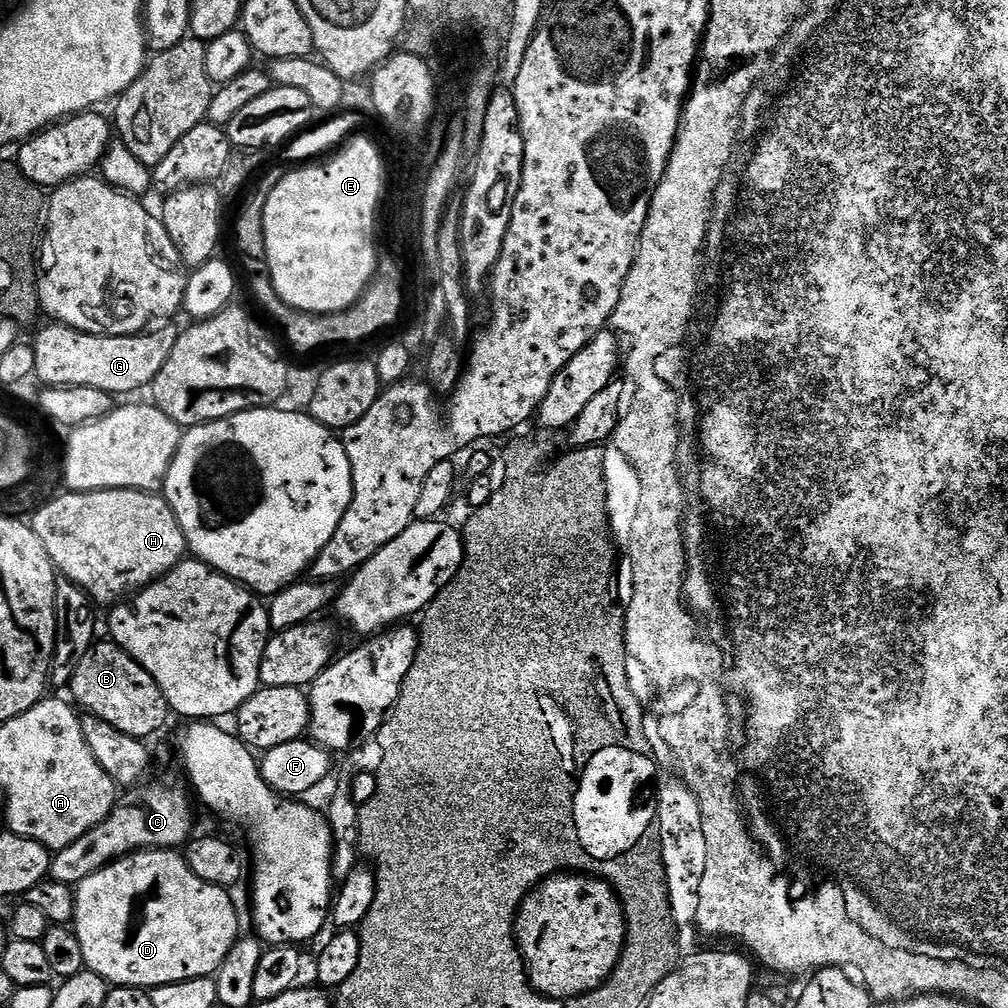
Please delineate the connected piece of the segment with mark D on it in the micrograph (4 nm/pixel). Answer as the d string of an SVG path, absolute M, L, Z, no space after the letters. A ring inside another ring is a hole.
M146 848L121 856L119 860L113 860L105 868L100 868L94 874L82 878L80 883L75 885L74 899L72 901L72 920L74 931L78 938L78 946L82 946L82 958L85 969L98 974L102 979L107 980L109 985L121 988L143 988L151 990L158 986L166 986L174 982L186 982L203 976L215 977L219 966L234 947L236 941L242 936L240 931L240 920L236 917L236 904L232 901L233 893L226 888L219 888L210 882L202 882L194 870L186 863L179 851L166 848Z

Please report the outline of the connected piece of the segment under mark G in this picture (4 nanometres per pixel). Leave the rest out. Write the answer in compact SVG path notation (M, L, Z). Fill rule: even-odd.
M48 322L30 344L34 352L35 379L40 379L41 385L49 388L94 386L94 390L113 394L147 389L158 370L162 370L166 358L170 358L178 335L177 329L172 328L151 332L138 336L95 336L59 322Z

